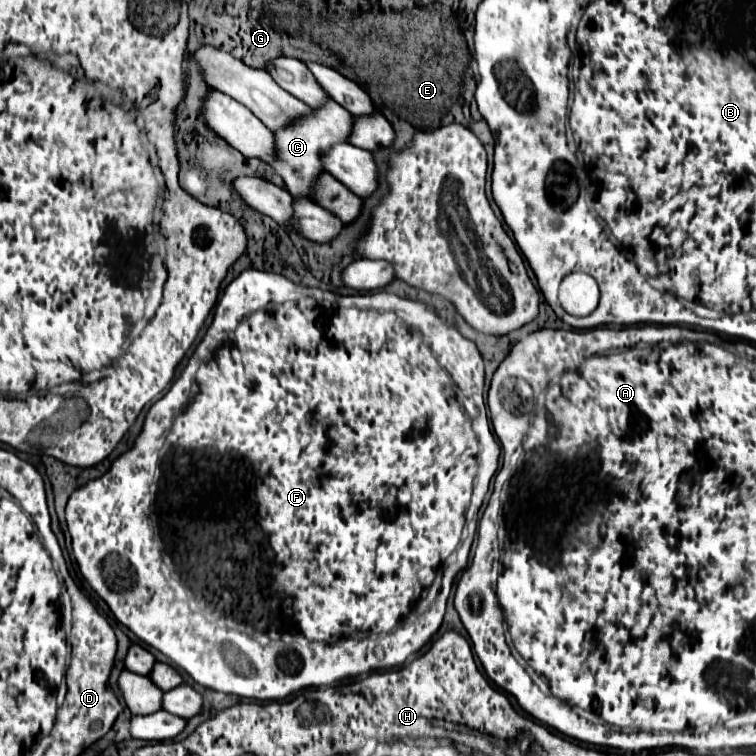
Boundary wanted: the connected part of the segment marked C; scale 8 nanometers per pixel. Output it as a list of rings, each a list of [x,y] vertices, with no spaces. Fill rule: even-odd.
[[[327,99],[319,109],[311,109],[307,117],[299,117],[299,121],[291,121],[291,125],[283,125],[283,129],[275,129],[275,157],[267,161],[267,165],[283,177],[287,191],[293,197],[311,197],[311,183],[319,173],[323,173],[323,167],[319,163],[319,151],[333,145],[333,143],[345,143],[347,135],[351,131],[351,113],[343,109],[333,99]]]

